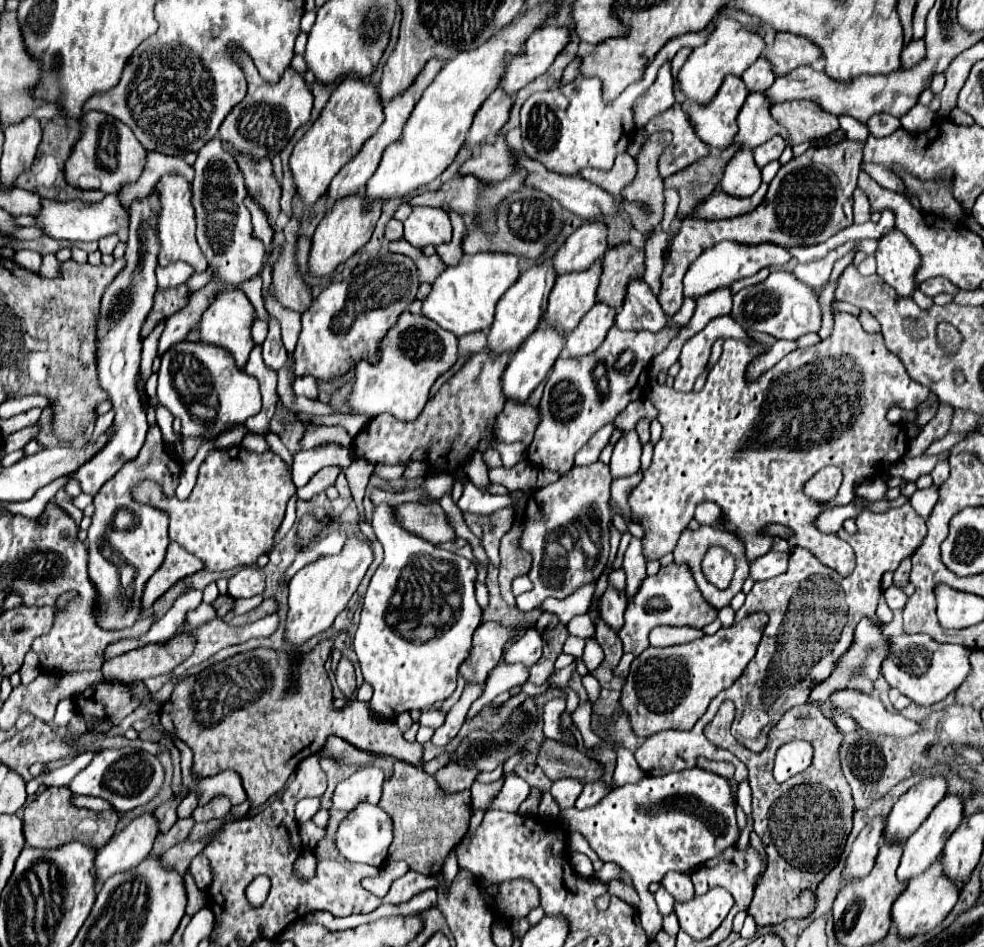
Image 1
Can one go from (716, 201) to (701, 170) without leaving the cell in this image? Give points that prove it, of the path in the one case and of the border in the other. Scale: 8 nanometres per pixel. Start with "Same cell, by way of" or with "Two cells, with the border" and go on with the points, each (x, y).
Two cells, with the border (686, 217), (686, 215), (693, 211), (697, 202), (702, 201), (720, 183)

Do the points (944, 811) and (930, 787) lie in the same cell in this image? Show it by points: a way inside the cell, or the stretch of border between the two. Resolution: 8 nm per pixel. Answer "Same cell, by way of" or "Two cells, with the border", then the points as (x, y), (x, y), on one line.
Two cells, with the border (902, 845), (905, 845), (909, 836), (917, 831), (917, 828), (929, 817), (933, 808), (946, 795)

